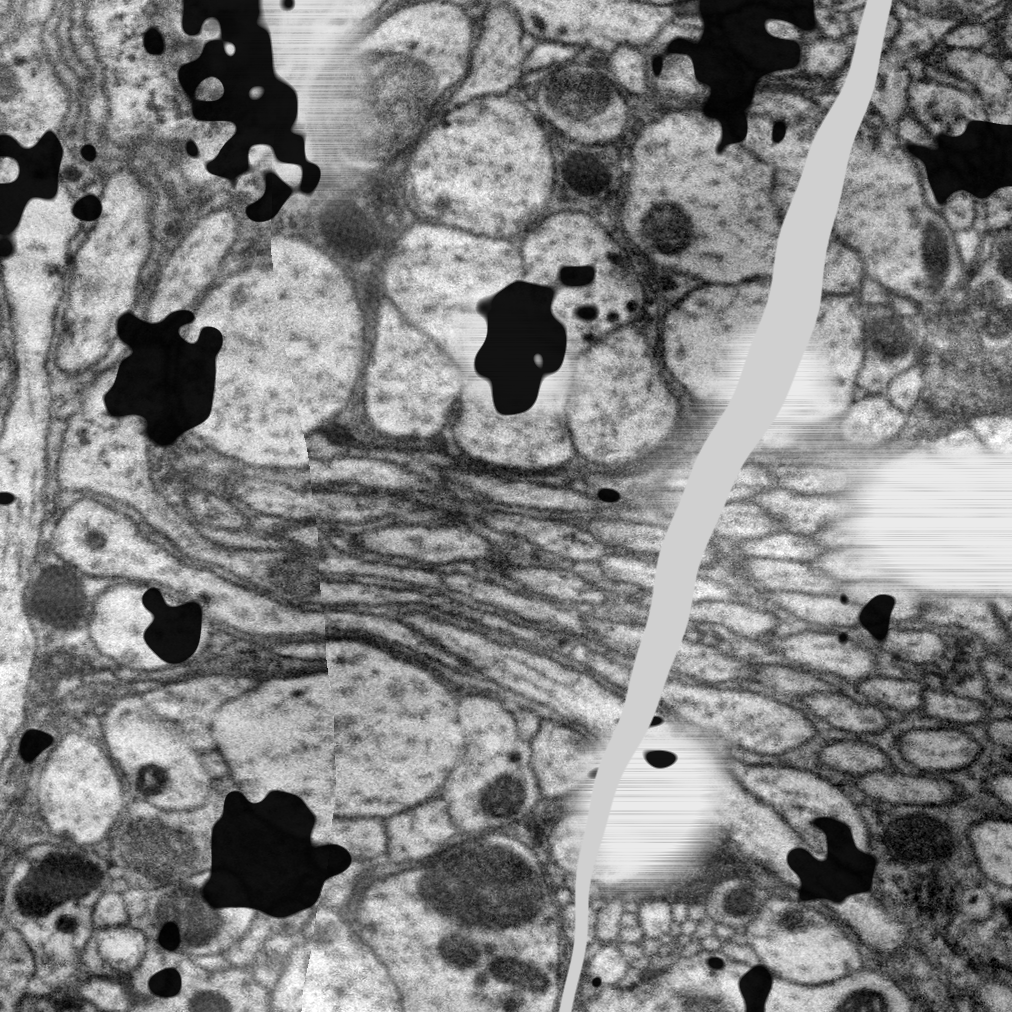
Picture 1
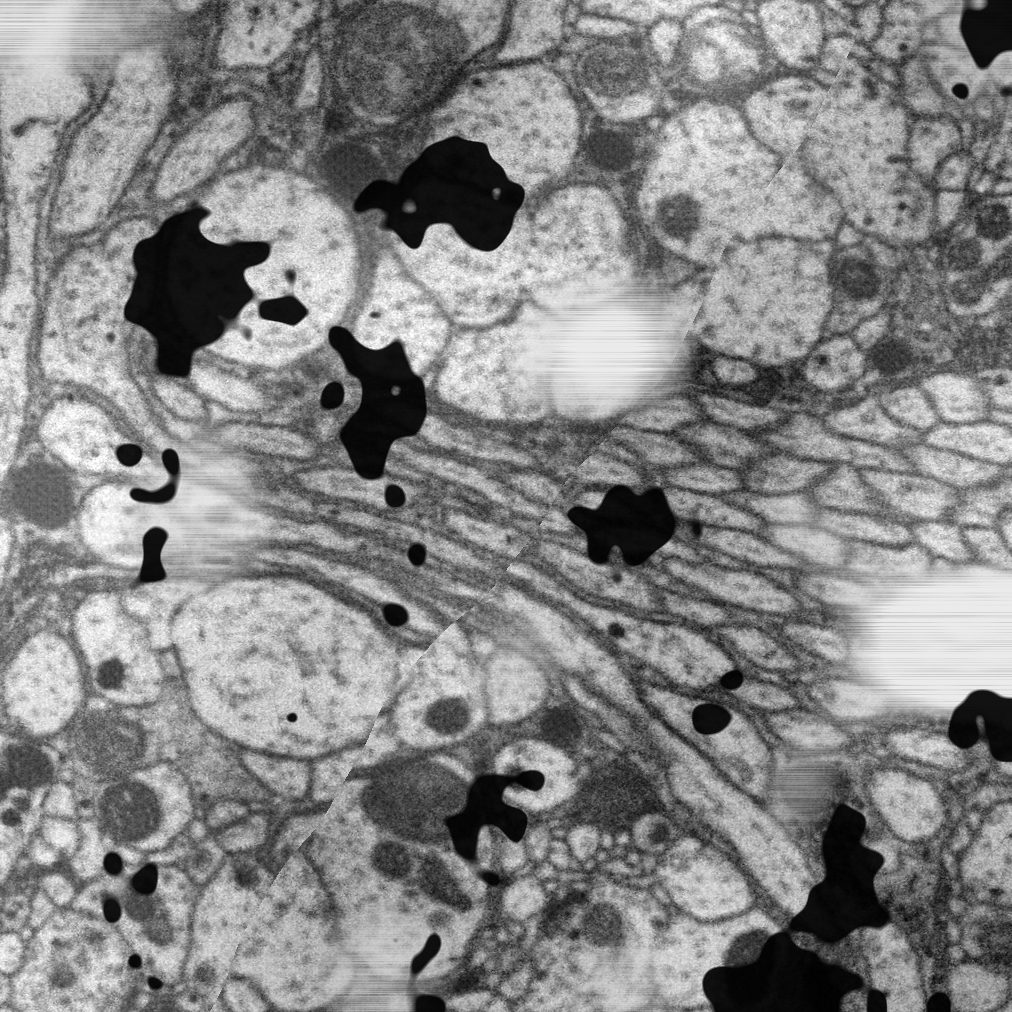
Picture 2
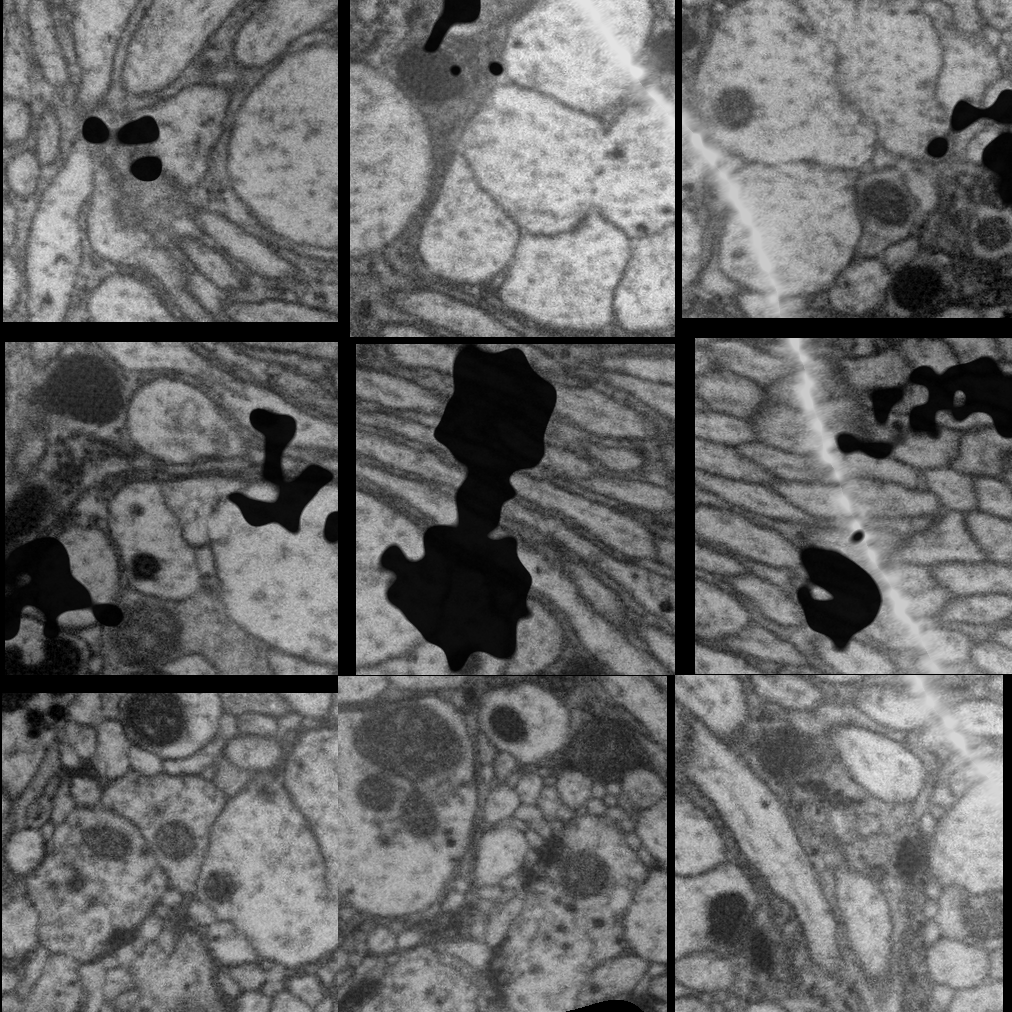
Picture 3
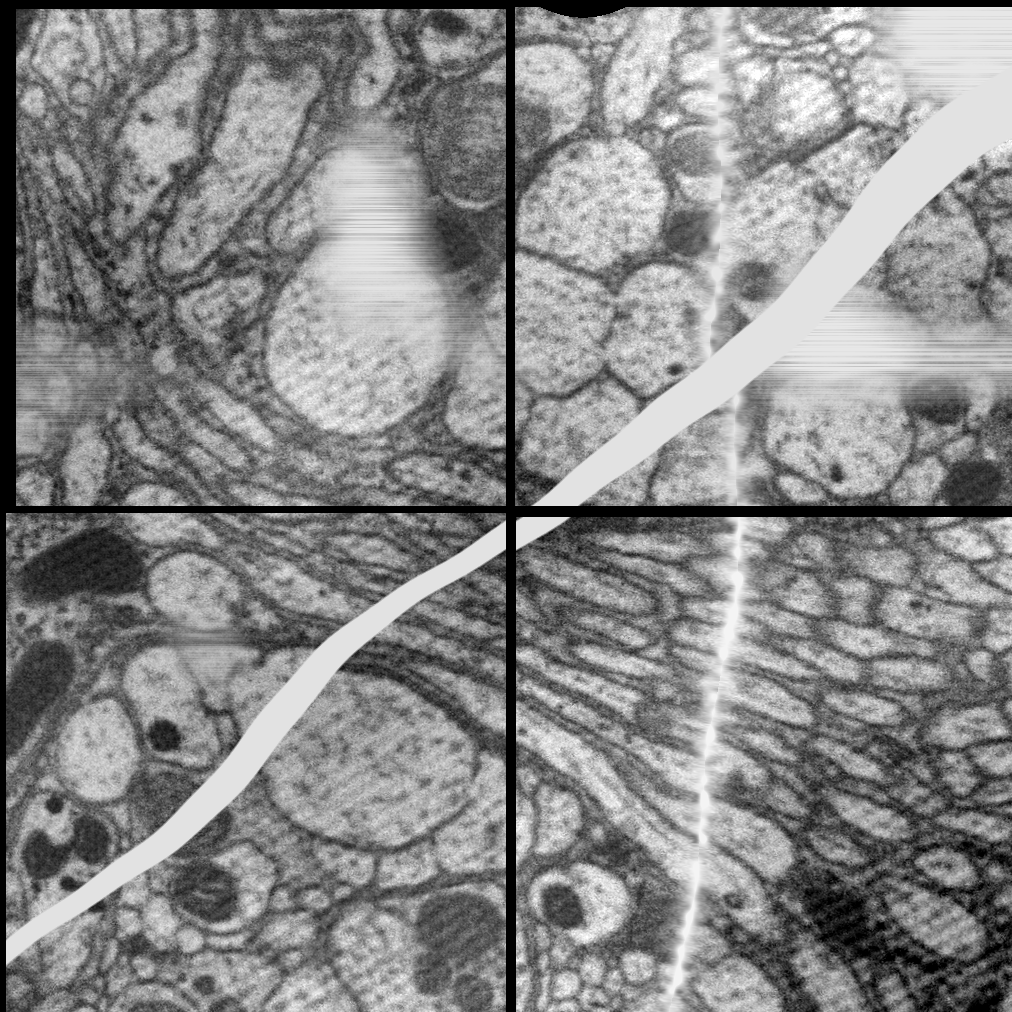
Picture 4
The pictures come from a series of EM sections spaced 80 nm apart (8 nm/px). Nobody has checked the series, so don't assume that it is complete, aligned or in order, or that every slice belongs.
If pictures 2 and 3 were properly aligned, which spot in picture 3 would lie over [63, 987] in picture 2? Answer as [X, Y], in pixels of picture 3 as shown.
[76, 889]

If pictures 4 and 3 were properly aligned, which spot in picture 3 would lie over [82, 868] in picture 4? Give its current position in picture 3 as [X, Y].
[48, 706]

